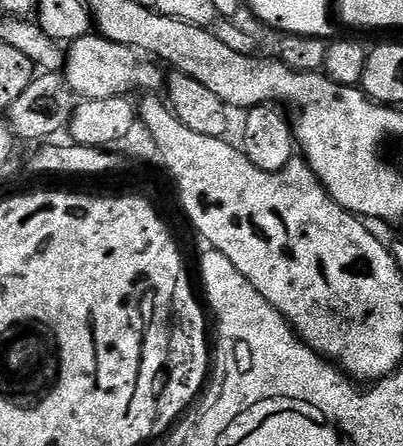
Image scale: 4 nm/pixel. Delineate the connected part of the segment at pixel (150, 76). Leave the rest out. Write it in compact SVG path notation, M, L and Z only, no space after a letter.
M97 32L85 34L83 38L78 38L75 42L69 43L68 49L65 51L65 67L64 77L70 86L71 92L79 99L88 101L108 100L119 96L133 95L133 90L146 90L142 92L158 92L158 89L163 89L164 74L157 70L159 67L145 66L141 62L143 59L132 48L121 46L115 42L110 42L107 38L103 38Z

